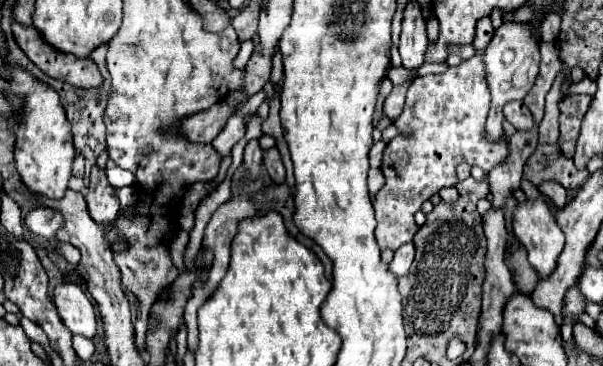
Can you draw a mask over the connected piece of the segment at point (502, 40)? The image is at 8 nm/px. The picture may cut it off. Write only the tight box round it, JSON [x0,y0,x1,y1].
[483,21,541,135]

